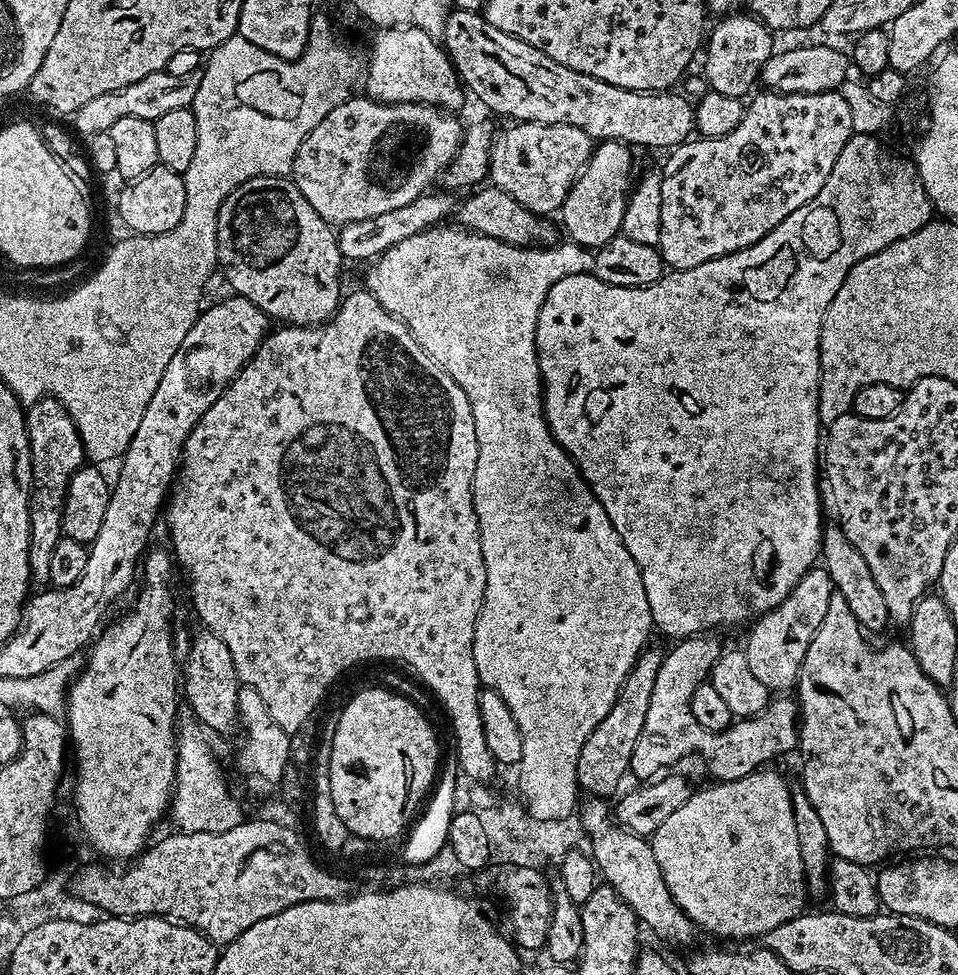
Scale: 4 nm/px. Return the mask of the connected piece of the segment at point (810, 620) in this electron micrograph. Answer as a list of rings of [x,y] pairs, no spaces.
[[[814,566],[798,581],[794,590],[781,604],[765,612],[751,625],[753,628],[748,636],[746,655],[750,670],[754,678],[758,678],[758,682],[762,682],[769,690],[797,687],[800,671],[806,658],[806,650],[810,650],[810,642],[814,642],[814,634],[818,634],[818,626],[822,626],[822,618],[826,618],[826,606],[830,606],[833,591],[832,579],[828,571],[823,566]]]

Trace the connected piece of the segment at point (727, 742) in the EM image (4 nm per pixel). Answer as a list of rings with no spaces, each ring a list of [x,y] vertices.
[[[712,634],[690,636],[673,643],[676,645],[664,652],[658,678],[654,678],[654,694],[650,694],[650,710],[646,710],[646,722],[642,734],[638,734],[638,746],[634,746],[630,769],[633,777],[656,778],[671,769],[671,764],[687,756],[701,756],[709,774],[716,776],[712,778],[720,782],[737,780],[771,765],[768,764],[771,760],[787,752],[797,751],[802,713],[795,699],[773,699],[761,715],[737,719],[719,730],[706,728],[698,718],[694,718],[694,690],[709,679],[716,657],[722,651],[722,645],[714,637]]]

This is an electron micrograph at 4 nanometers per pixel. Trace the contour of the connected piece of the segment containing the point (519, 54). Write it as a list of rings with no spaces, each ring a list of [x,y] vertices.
[[[453,7],[444,20],[442,43],[465,89],[490,111],[509,116],[509,121],[578,126],[594,142],[619,141],[627,146],[641,144],[663,150],[677,148],[696,132],[696,110],[687,95],[679,92],[679,96],[676,90],[626,90],[610,86],[602,78],[570,70],[570,66],[554,62],[530,42],[490,26],[480,12]]]

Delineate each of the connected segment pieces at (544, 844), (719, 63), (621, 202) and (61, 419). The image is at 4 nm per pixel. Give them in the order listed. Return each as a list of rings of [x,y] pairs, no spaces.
[[[519,801],[497,802],[490,808],[477,811],[481,827],[489,840],[492,860],[502,866],[526,869],[543,869],[552,861],[562,860],[570,851],[577,849],[585,839],[584,827],[578,812],[564,819],[536,819]]]
[[[752,18],[749,19],[749,21],[749,24],[746,25],[745,28],[724,28],[721,32],[716,32],[713,36],[711,33],[711,35],[707,37],[706,52],[708,48],[708,57],[704,60],[702,75],[707,81],[707,87],[711,89],[711,91],[717,92],[718,94],[730,94],[731,96],[744,98],[757,87],[758,81],[761,79],[764,63],[766,63],[774,53],[774,47],[772,47],[772,36],[774,36],[774,32],[773,29],[763,24],[760,20]]]
[[[593,152],[591,158],[588,159],[588,164],[584,167],[584,172],[577,178],[570,194],[564,199],[562,215],[564,215],[564,226],[568,230],[567,239],[571,243],[578,244],[581,248],[595,250],[606,242],[610,242],[610,238],[621,235],[620,227],[622,218],[626,214],[628,193],[634,187],[633,164],[632,152],[626,156],[598,156]]]
[[[45,398],[31,405],[26,412],[28,441],[32,451],[32,495],[28,502],[30,510],[30,546],[28,560],[32,564],[32,579],[40,586],[50,581],[50,557],[58,546],[64,531],[64,502],[72,486],[72,475],[85,467],[86,453],[71,414],[58,400]]]

